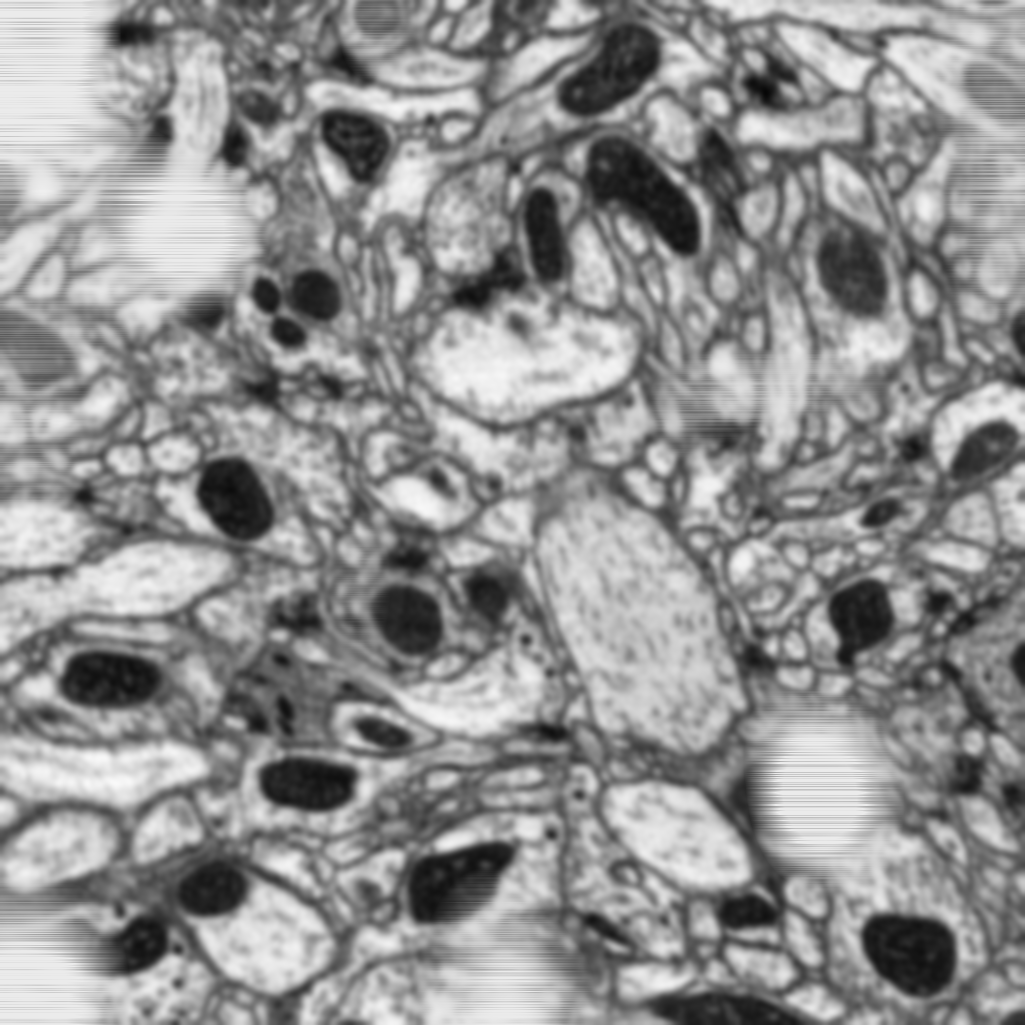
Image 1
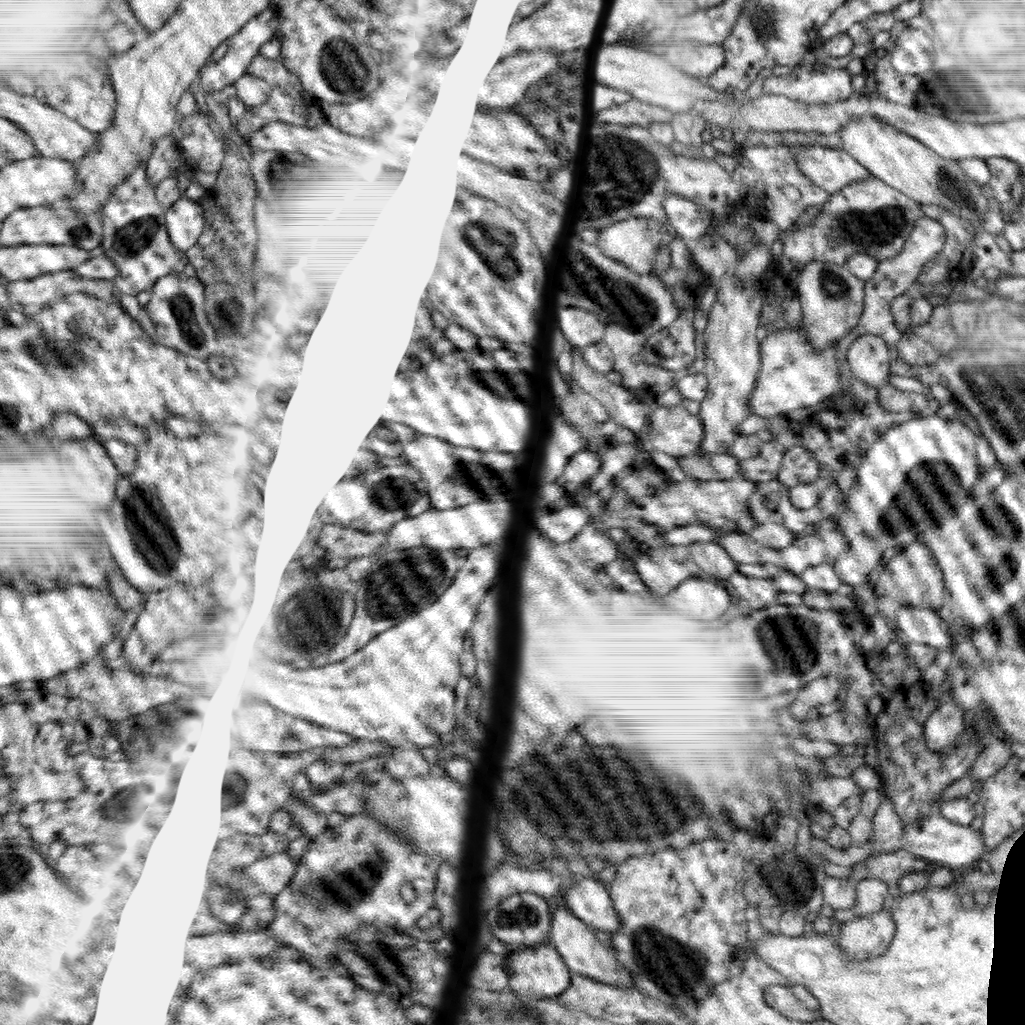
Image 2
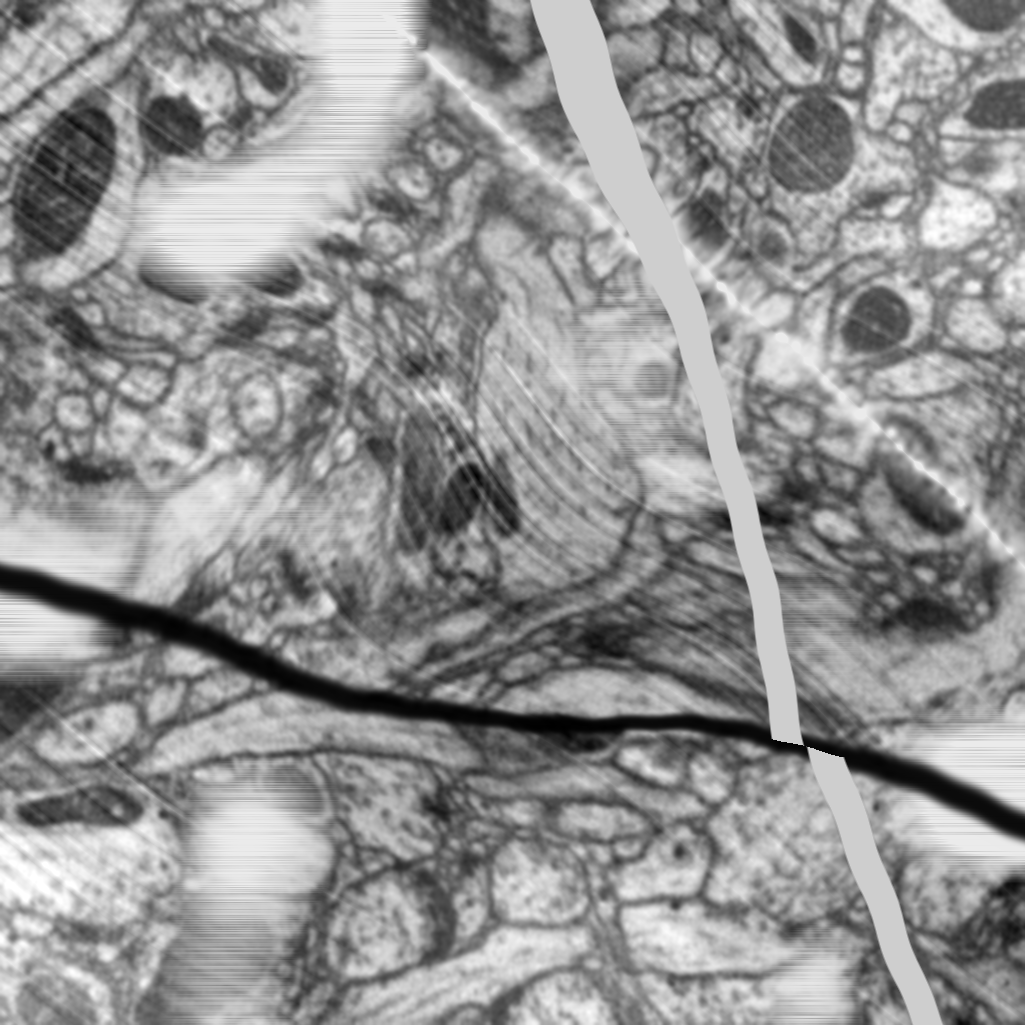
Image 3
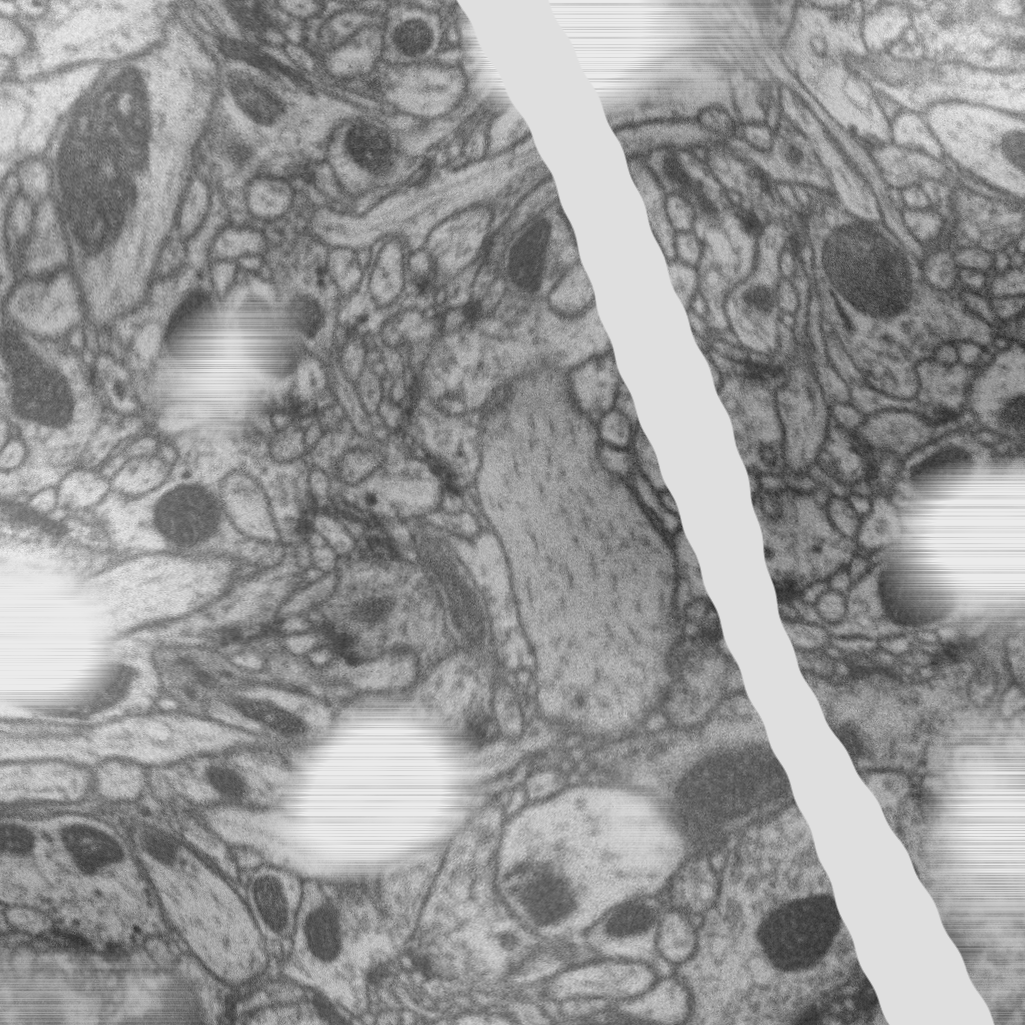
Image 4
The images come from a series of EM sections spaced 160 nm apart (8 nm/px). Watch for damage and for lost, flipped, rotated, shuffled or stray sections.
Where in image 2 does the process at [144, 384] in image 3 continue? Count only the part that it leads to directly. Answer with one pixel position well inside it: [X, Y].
[89, 470]

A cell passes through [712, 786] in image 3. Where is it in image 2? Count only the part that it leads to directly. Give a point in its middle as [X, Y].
[581, 952]

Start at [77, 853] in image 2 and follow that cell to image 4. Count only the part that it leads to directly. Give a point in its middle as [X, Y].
[207, 845]

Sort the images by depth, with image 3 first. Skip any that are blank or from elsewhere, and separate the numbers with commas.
3, 4, 1, 2

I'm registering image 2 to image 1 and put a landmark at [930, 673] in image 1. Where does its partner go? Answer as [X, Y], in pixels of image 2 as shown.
[842, 727]

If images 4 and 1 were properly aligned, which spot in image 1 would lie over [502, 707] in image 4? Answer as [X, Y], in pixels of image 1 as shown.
[559, 706]

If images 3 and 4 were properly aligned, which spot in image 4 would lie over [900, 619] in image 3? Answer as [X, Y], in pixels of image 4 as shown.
[844, 674]

